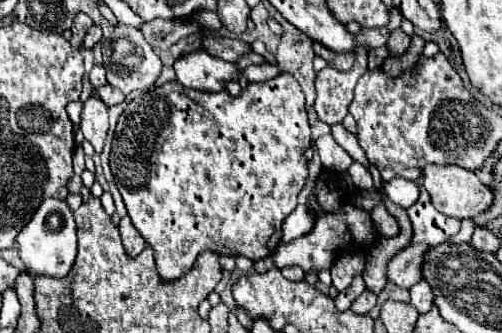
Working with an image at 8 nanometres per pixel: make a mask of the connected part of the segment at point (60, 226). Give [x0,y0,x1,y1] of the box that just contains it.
[16,198,76,278]

